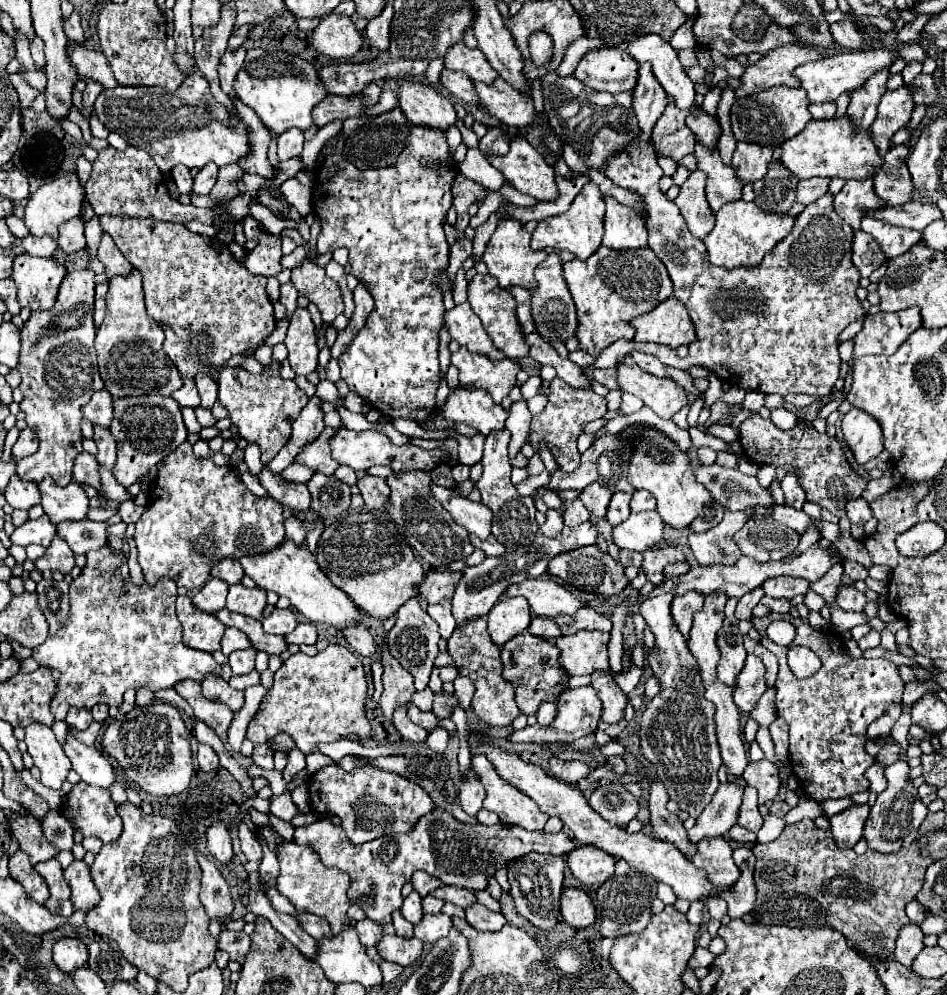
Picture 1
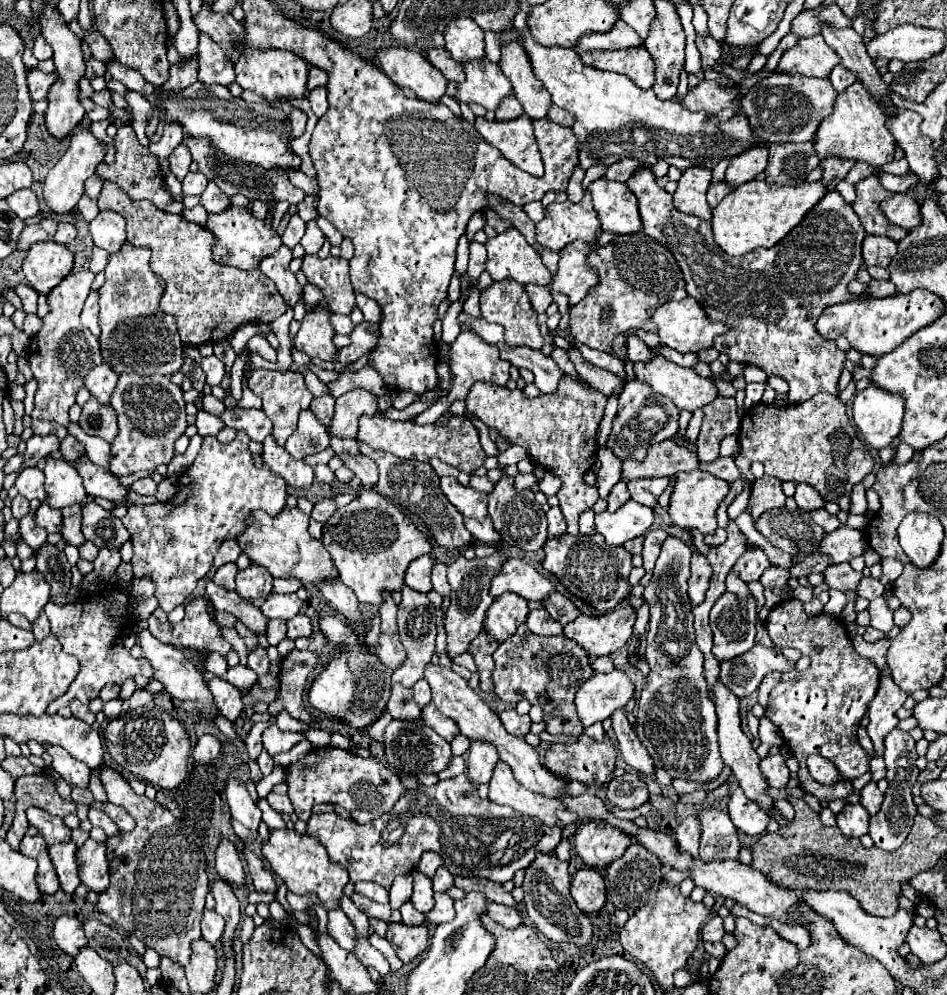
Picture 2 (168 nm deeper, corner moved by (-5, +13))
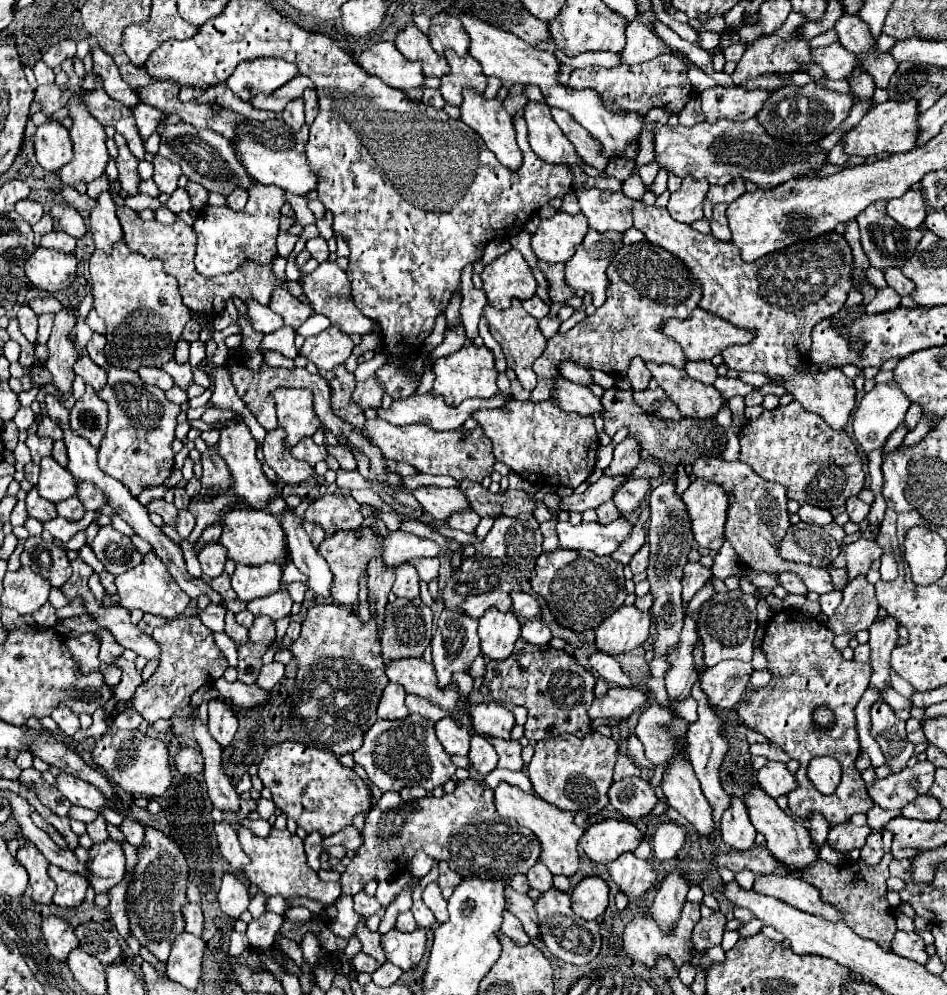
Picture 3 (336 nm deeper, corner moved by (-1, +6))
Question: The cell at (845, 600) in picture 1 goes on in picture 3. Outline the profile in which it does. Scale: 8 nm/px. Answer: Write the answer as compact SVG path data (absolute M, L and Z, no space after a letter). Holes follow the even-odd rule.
M699 459L693 465L693 473L695 473L695 477L711 479L711 481L723 485L725 493L733 493L733 503L727 509L725 539L733 545L741 563L747 569L757 571L757 573L777 573L777 575L781 575L785 571L793 571L803 579L803 583L809 587L809 591L817 591L819 595L833 591L829 571L813 569L809 565L801 565L801 563L793 563L793 561L785 561L779 555L779 543L781 543L785 531L791 527L789 511L787 511L789 499L787 499L787 491L781 483L765 481L749 465L745 465L741 461L729 463L723 459Z

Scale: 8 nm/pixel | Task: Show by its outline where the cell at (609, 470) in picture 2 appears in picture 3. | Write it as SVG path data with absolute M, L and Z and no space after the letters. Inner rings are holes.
M629 433L619 445L615 445L613 463L603 473L609 477L633 473L633 469L639 465L639 451L641 451L641 445L639 445L637 437Z

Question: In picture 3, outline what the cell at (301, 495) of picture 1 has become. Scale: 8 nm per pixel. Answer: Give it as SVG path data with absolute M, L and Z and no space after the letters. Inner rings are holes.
M275 429L267 433L265 443L263 443L265 463L277 473L279 481L285 481L287 485L297 485L311 477L313 467L305 461L297 461L291 455L291 447L287 445L285 437L287 435L283 429Z

